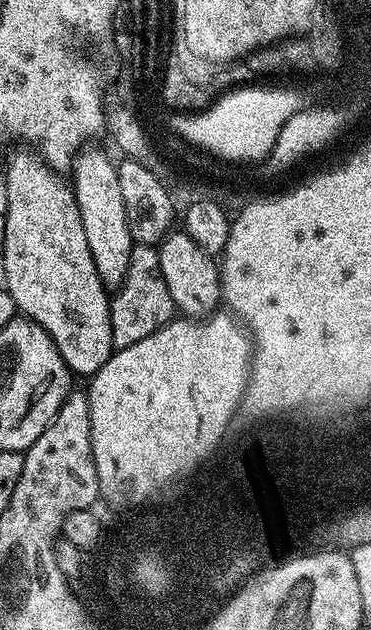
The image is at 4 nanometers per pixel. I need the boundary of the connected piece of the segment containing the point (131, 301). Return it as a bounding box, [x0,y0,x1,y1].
[110,245,177,348]

